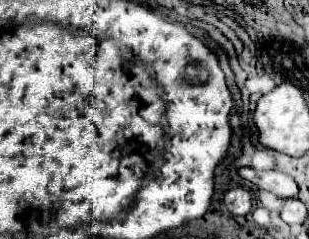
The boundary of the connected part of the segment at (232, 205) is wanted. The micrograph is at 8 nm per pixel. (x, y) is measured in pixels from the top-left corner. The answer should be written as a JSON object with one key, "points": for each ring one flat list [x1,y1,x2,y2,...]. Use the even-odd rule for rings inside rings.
{"points":[[243,187,229,189,229,191,225,193,223,201,225,201,225,207,229,209,229,213,235,215,235,217,243,217,243,215,247,215,249,209,251,209,251,205,253,205,253,201,251,201,251,193,249,193,247,189,243,189]]}

